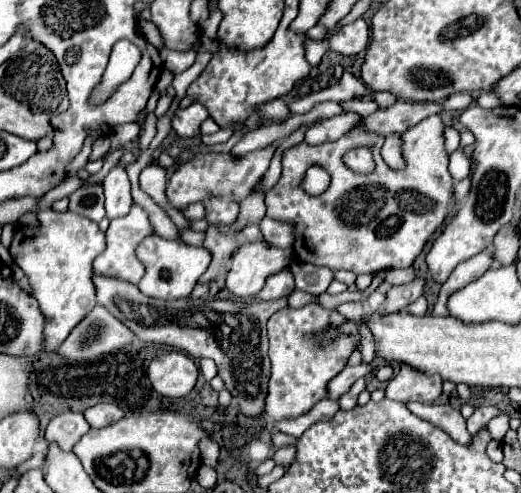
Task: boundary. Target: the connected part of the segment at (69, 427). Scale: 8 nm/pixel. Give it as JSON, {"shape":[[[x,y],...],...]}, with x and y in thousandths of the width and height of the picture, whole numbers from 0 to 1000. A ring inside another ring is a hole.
{"shape":[[[119,838],[107,842],[84,878],[88,899],[107,899],[119,915],[134,915],[142,907],[142,899],[173,870],[169,854],[161,850],[157,838]]]}

